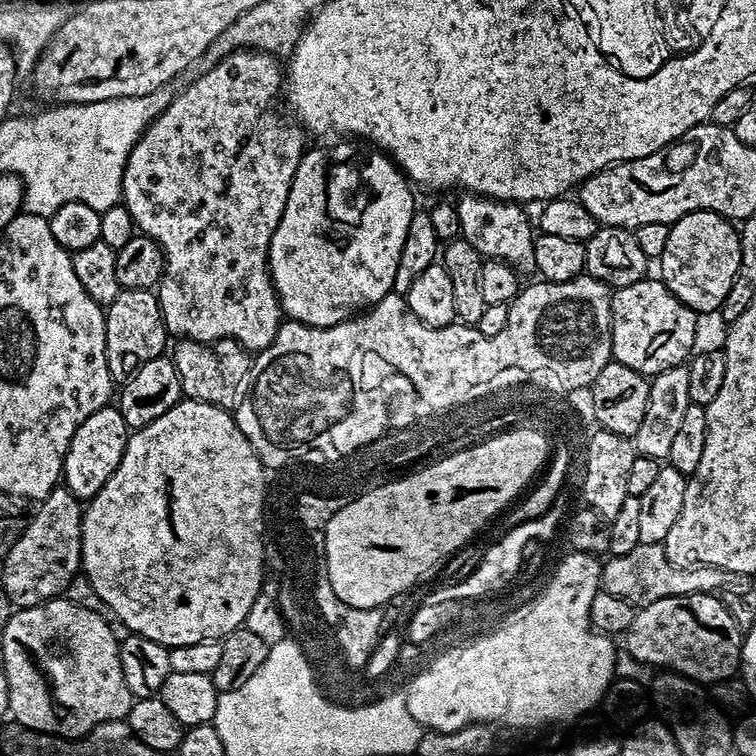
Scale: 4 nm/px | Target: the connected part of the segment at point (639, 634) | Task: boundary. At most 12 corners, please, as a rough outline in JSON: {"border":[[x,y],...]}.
{"border":[[710,592],[635,613],[623,647],[704,686],[733,679],[742,629]]}

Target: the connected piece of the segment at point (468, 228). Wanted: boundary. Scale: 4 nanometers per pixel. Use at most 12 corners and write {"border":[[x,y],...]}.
{"border":[[461,195],[460,236],[535,273],[534,224],[513,200]]}

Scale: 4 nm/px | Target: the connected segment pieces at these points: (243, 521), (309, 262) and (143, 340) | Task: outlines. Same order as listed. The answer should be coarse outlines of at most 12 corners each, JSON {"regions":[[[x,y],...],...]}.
{"regions":[[[184,398],[80,555],[129,633],[223,641],[266,577],[264,463]],[[309,147],[268,251],[283,315],[351,320],[392,292],[392,157]],[[126,288],[106,305],[106,362],[127,380],[165,355],[159,295]]]}

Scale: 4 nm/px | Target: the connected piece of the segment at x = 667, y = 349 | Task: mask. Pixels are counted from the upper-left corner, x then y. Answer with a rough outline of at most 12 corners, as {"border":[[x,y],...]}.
{"border":[[659,278],[612,293],[612,359],[649,378],[693,355],[697,313]]}

